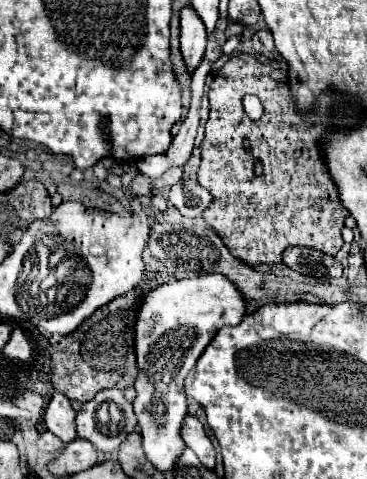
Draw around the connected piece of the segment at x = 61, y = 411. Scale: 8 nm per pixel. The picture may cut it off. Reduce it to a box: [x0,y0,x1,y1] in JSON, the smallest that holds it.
[45,393,77,443]

